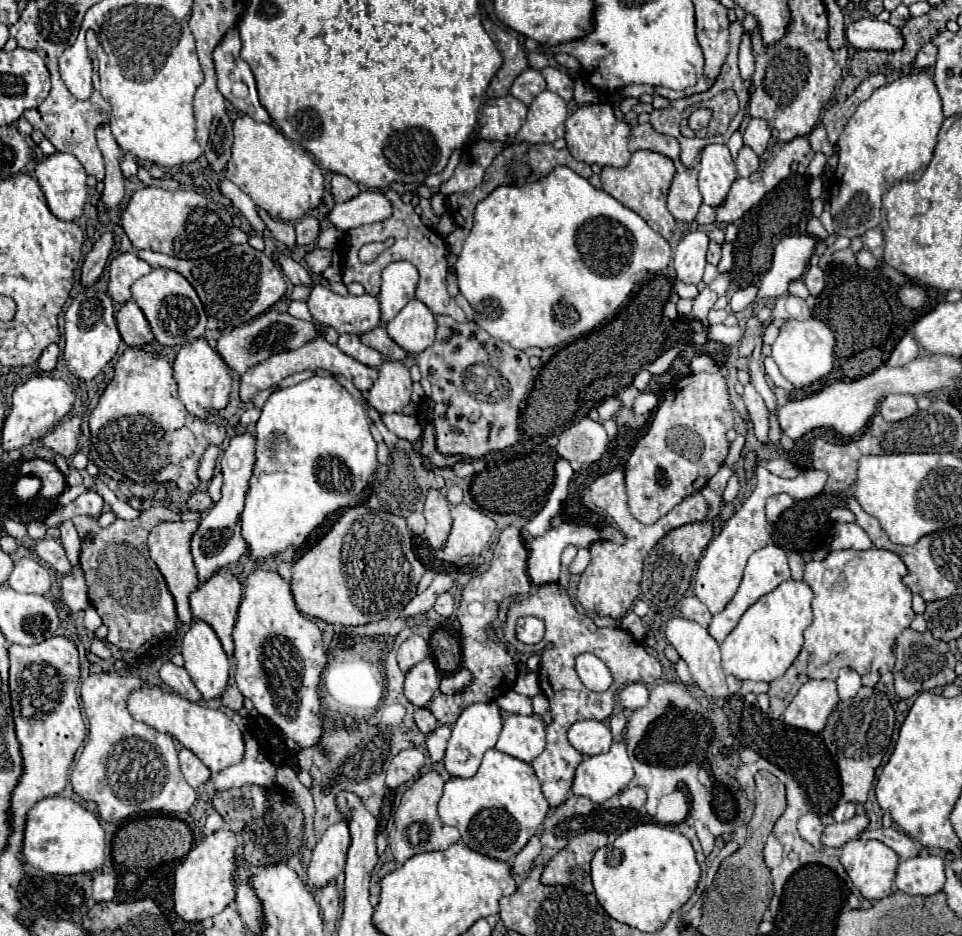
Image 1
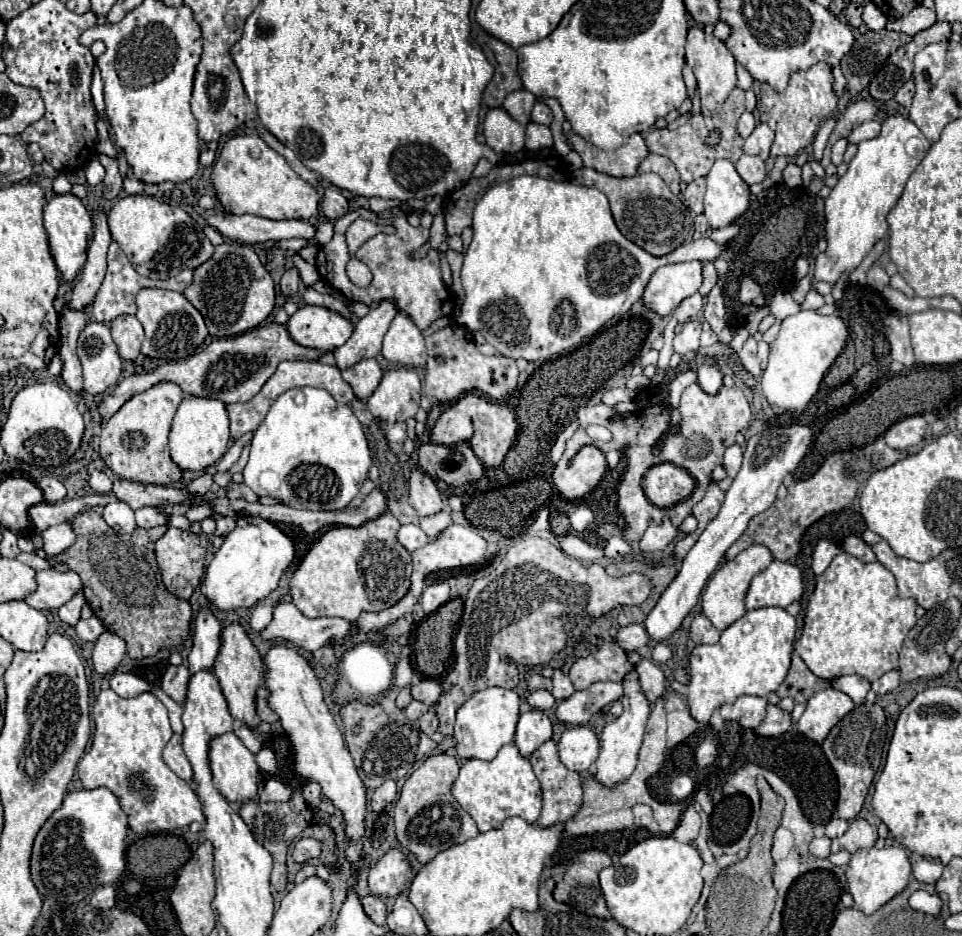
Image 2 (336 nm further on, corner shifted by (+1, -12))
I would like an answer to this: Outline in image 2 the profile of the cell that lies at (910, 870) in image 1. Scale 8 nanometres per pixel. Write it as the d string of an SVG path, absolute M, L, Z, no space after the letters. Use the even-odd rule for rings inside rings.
M921 859L913 865L913 877L919 883L935 883L943 873L943 865L935 859Z

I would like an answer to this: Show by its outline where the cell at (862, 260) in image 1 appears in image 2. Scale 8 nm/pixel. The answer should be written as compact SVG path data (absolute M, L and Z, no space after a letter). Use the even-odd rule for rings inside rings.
M899 273L891 277L891 283L889 283L889 285L891 285L893 289L897 289L897 291L901 291L901 293L905 293L907 297L913 297L913 295L915 295L915 291L913 291L913 289L911 289L911 287L909 287L909 285L905 283L905 279L903 279L903 277L899 275Z

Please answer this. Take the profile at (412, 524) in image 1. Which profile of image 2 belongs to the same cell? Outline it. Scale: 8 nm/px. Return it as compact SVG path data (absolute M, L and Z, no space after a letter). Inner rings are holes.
M401 525L399 533L397 533L397 539L411 553L417 551L417 549L421 549L421 547L425 547L429 543L427 535L417 525Z

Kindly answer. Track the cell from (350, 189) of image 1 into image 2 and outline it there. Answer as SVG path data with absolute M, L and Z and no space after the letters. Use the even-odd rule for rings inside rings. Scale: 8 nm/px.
M327 187L327 189L325 189L325 195L323 195L321 209L323 209L323 213L325 213L327 219L335 221L335 219L343 217L343 215L349 211L349 201L347 201L347 197L341 193L341 189L337 189L337 187Z

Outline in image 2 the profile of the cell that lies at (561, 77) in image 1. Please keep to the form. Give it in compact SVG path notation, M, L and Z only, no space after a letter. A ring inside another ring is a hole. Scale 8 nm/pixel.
M537 101L535 107L533 107L533 113L531 113L531 121L535 123L541 123L541 125L549 125L553 119L553 113L551 109L543 103L543 101Z

